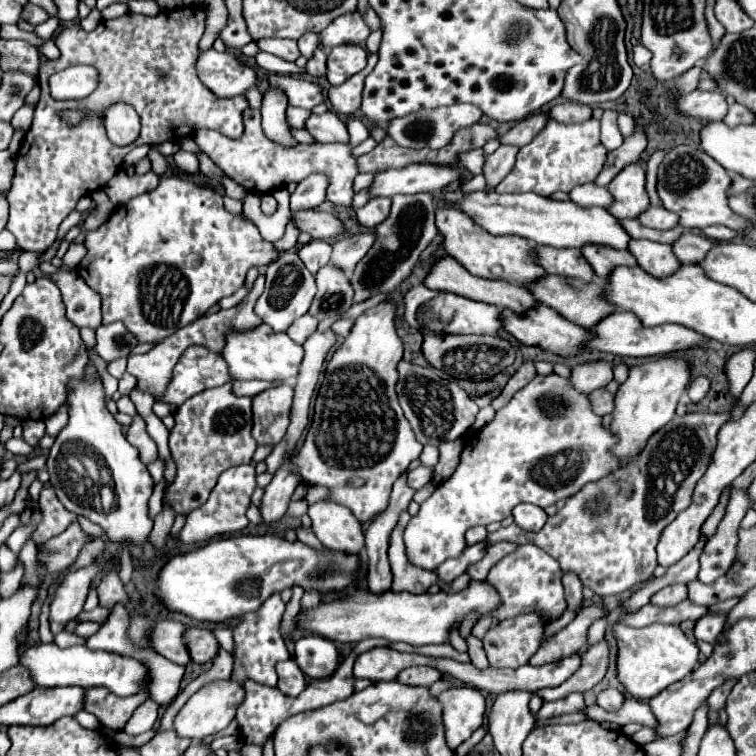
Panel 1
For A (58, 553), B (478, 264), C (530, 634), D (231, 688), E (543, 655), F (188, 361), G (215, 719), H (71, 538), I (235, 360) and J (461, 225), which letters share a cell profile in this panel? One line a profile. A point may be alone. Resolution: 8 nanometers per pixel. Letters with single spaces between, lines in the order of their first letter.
A H
B J
C
D G
E
F
I

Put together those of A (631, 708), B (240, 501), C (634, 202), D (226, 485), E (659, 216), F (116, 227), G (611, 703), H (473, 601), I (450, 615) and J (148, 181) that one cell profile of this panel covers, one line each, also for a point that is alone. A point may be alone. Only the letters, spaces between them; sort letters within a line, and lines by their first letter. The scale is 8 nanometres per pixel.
A
B D
C
E
F
G
H I
J

